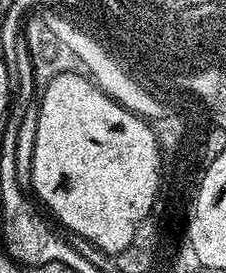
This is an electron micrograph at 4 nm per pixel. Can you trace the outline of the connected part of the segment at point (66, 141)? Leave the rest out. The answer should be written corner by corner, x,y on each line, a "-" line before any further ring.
73,71
58,75
47,86
42,89
42,98
39,100
40,107
40,129
37,138
34,139
33,147
33,173
30,182
30,189
33,194
44,200
44,205
69,229
72,233
77,233
84,241
89,241
92,245
97,245
104,253
112,253
119,255
127,250
131,245
131,241
136,236
136,229
142,224
144,214
148,210
152,201
153,192
159,187
159,180
156,177
156,159
160,155
159,143
156,140
152,126
149,125
143,117
139,117
137,113
132,113
128,109
122,108
118,101
110,99
106,96
92,80
90,80
83,72

